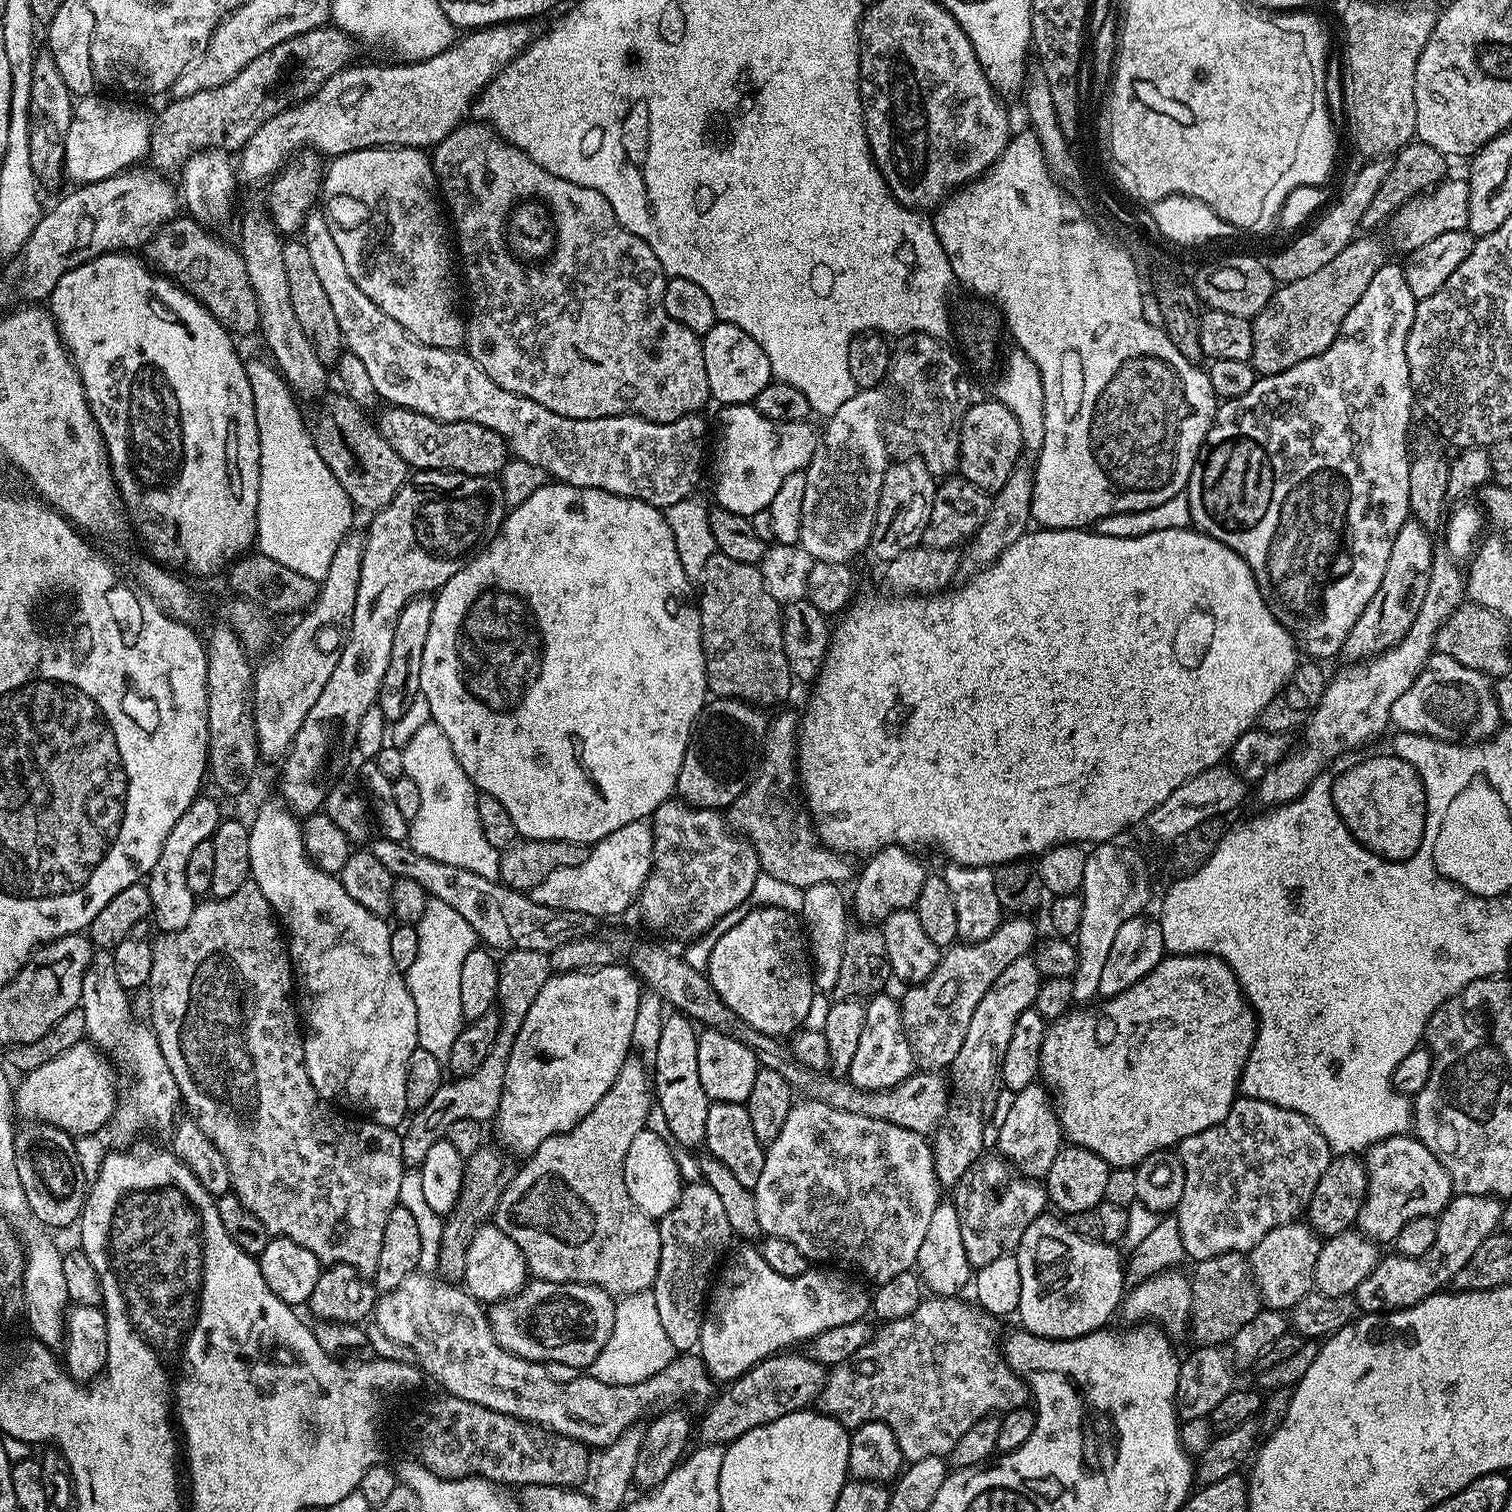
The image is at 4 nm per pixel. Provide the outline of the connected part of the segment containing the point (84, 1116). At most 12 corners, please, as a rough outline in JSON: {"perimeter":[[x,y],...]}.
{"perimeter":[[91,1042],[27,1073],[14,1108],[73,1138],[113,1119],[113,1061]]}

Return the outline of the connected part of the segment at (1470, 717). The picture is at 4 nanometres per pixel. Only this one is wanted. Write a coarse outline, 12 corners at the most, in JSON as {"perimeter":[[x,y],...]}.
{"perimeter":[[1436,652],[1391,723],[1435,741],[1495,737],[1489,677]]}

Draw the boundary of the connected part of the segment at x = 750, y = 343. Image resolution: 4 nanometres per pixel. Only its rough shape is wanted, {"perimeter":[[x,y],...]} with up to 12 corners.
{"perimeter":[[738,325],[702,336],[717,405],[752,404],[773,383],[766,350]]}

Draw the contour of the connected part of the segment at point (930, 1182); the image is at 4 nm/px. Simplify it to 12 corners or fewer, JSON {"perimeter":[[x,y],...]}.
{"perimeter":[[793,1103],[761,1233],[879,1286],[942,1200],[921,1133]]}

